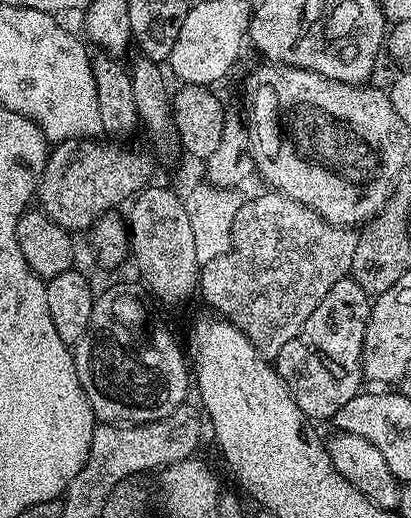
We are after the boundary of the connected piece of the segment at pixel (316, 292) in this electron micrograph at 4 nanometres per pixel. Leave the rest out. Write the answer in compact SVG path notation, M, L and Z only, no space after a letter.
M267 193L260 194L257 198L249 197L238 209L238 214L234 216L231 246L224 255L201 265L198 294L199 297L204 297L204 302L212 309L209 311L213 315L232 322L256 345L256 351L262 357L274 360L278 356L278 352L282 352L282 348L286 348L286 344L290 344L290 340L294 340L294 336L298 336L298 332L302 332L302 324L306 324L306 320L310 320L310 312L314 312L314 308L318 308L318 304L322 304L322 296L326 296L326 292L330 292L330 288L334 288L334 284L338 284L338 280L349 277L358 234L355 229L347 226L330 224L322 215L316 214L308 206L303 206L301 202L295 202L293 198L287 198L285 194Z

